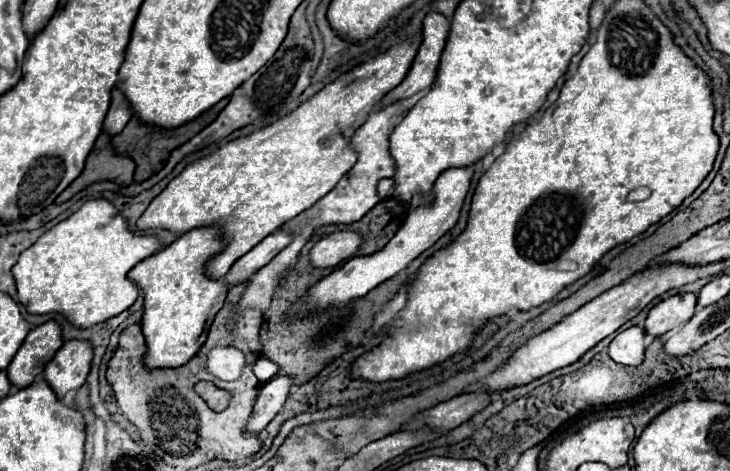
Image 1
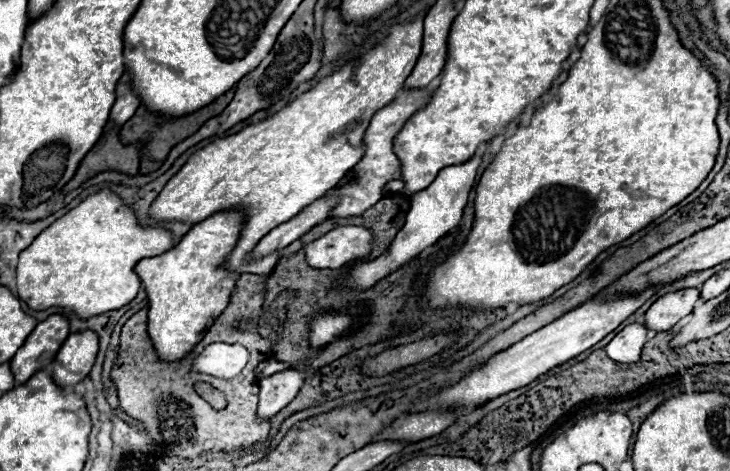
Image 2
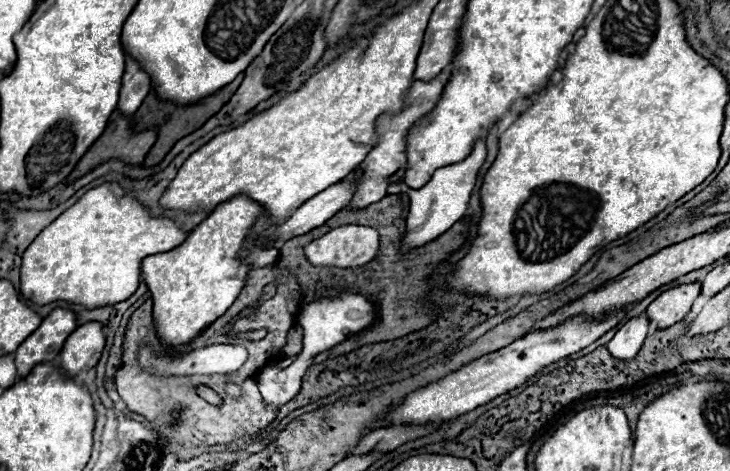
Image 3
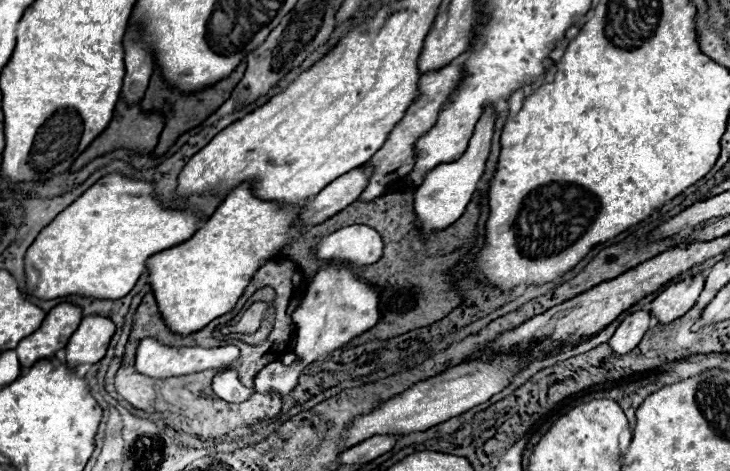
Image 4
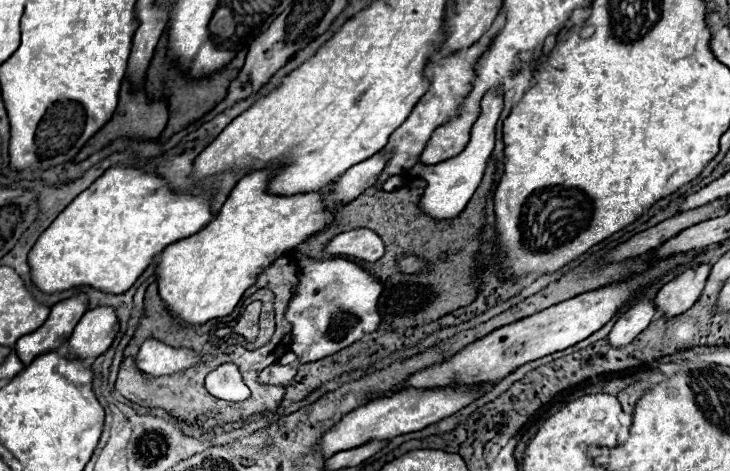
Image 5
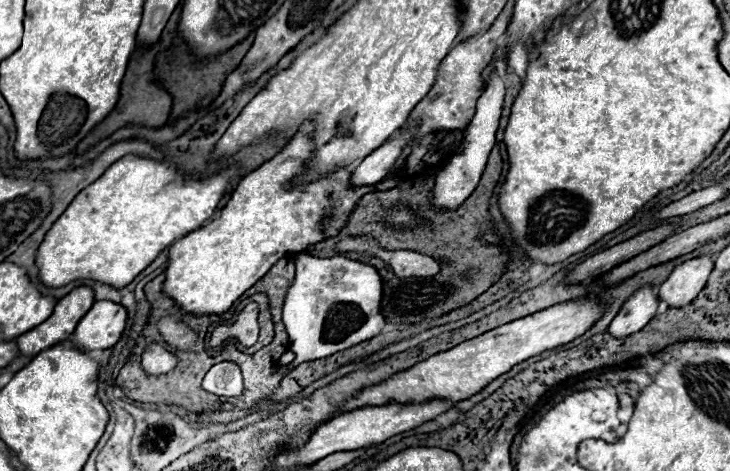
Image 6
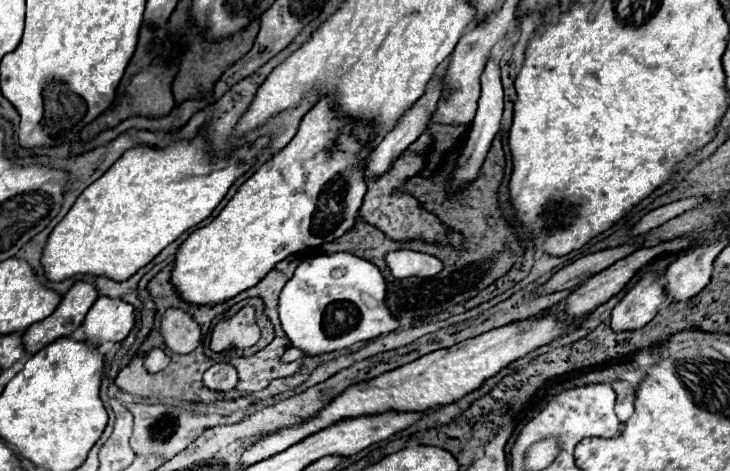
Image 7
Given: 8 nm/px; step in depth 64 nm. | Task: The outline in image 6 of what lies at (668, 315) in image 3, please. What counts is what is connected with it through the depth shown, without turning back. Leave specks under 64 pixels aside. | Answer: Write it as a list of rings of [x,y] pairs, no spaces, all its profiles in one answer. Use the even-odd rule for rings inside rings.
[[[704,254],[692,260],[686,260],[684,264],[678,264],[668,280],[660,286],[660,300],[668,302],[670,308],[680,308],[690,304],[698,292],[706,286],[708,276],[712,272],[712,254]]]

